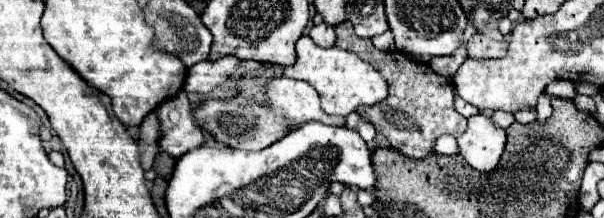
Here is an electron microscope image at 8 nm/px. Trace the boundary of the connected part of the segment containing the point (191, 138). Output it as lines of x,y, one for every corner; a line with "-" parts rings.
180,91
180,95
158,105
156,113
162,125
162,139
160,139
162,151
178,159
184,153
204,145
204,133
196,125
194,111
186,97
186,91

